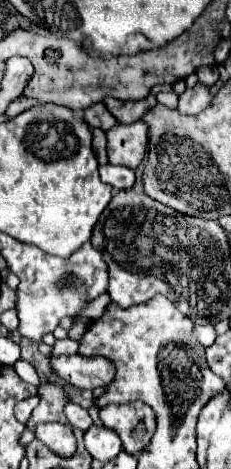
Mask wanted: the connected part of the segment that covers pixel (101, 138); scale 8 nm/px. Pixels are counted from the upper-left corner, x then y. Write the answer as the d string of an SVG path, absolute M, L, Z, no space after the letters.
M93 129L93 151L95 151L95 157L99 161L99 165L105 165L107 163L107 151L105 151L105 133L101 129Z

